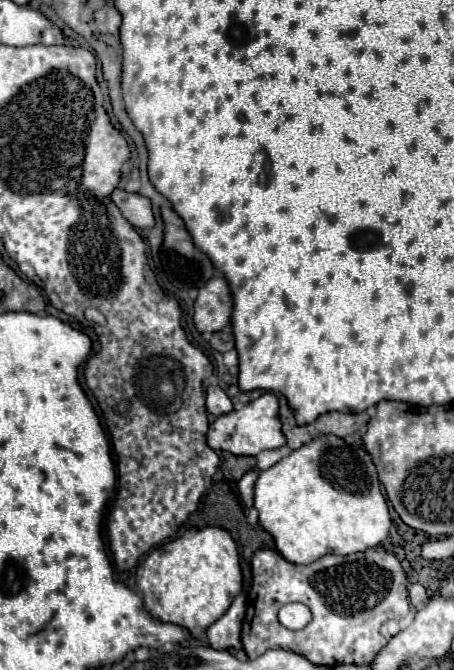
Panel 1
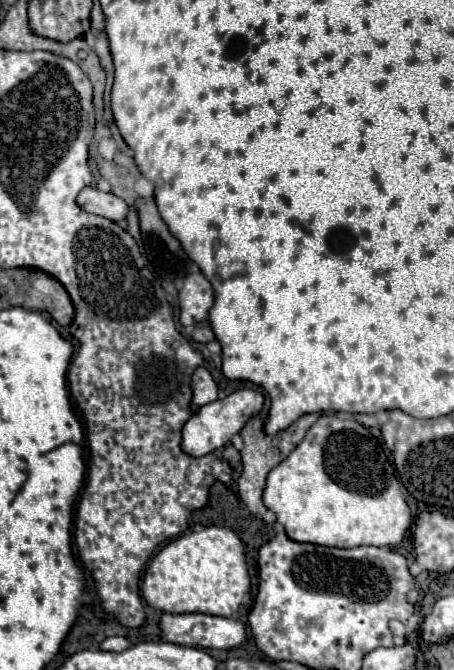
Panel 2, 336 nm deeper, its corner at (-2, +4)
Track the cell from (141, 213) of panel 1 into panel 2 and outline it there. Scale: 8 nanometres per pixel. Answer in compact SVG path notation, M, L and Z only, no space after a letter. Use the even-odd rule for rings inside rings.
M84 187L80 191L76 203L92 215L100 215L100 217L106 217L112 221L122 221L128 213L128 205L120 197L98 191L96 187Z

